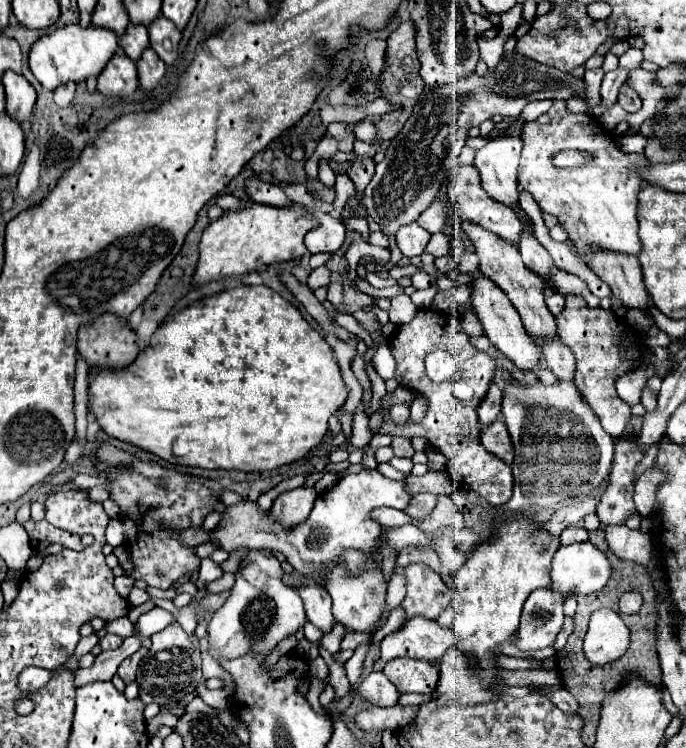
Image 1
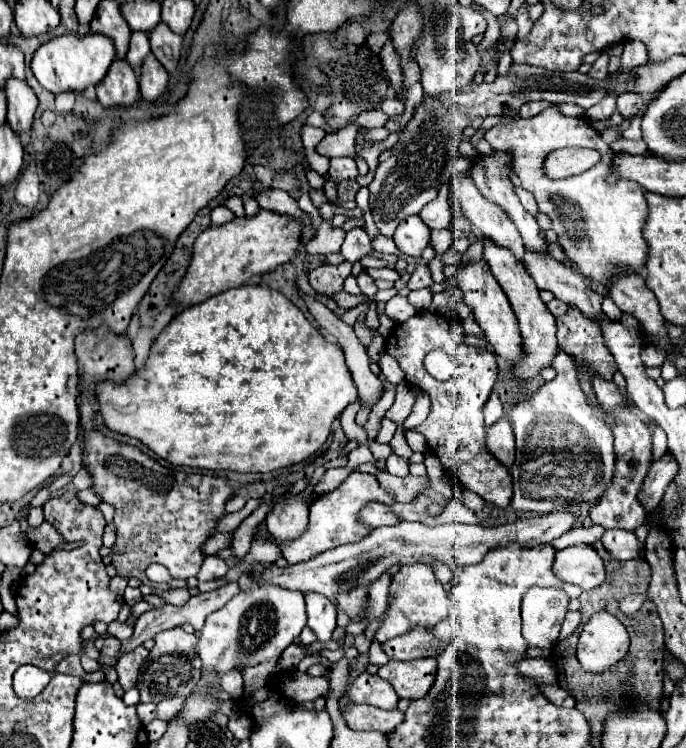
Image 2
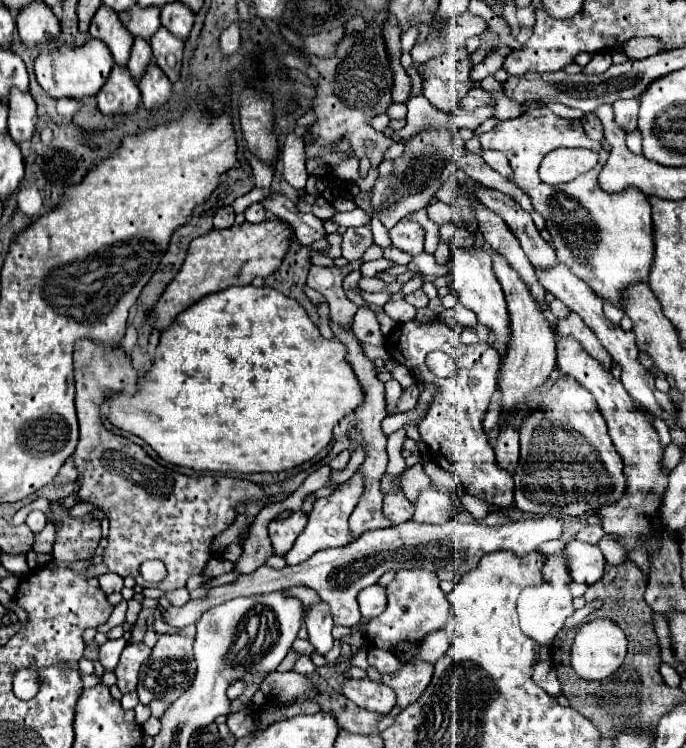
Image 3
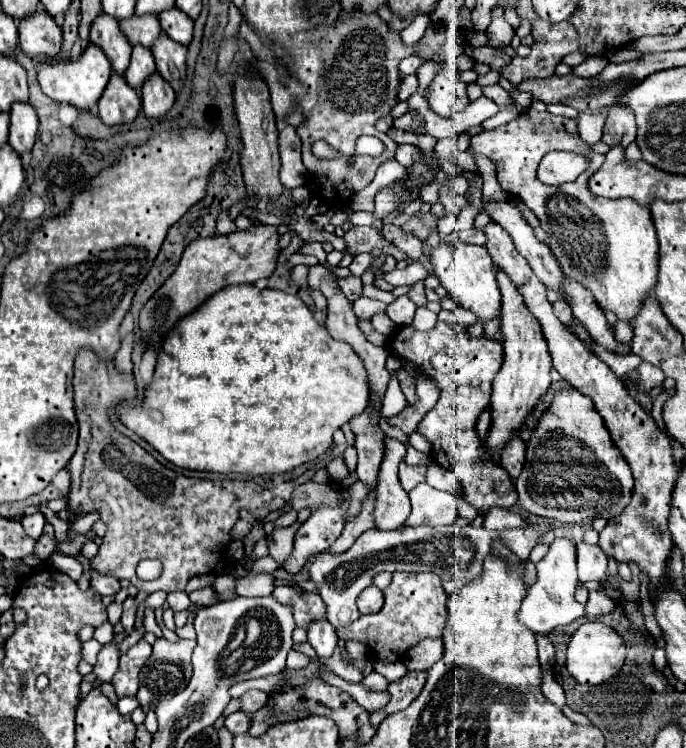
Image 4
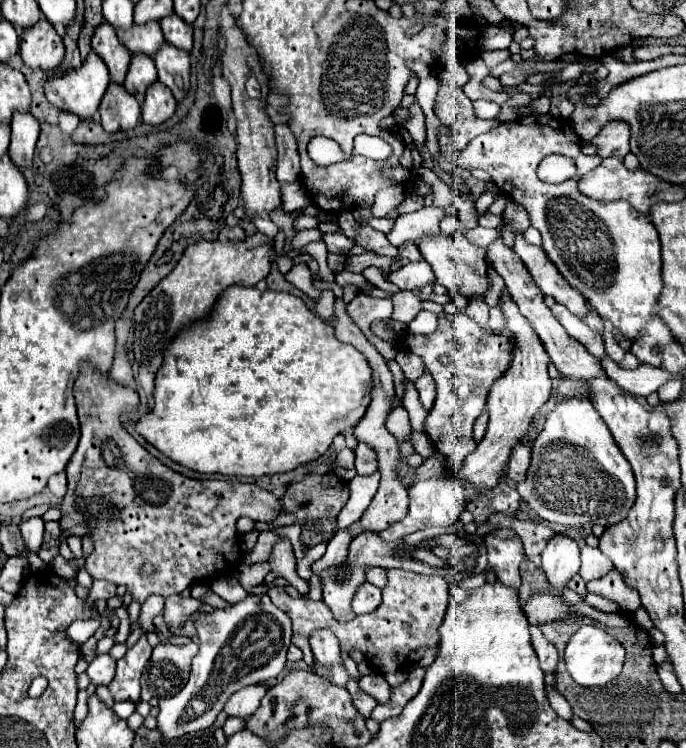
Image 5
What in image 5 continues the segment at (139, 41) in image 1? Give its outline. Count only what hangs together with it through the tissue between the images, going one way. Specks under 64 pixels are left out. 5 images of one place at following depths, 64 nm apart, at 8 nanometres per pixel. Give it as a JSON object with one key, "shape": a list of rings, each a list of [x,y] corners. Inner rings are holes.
{"shape":[[[132,56],[130,70],[124,80],[124,90],[130,92],[132,96],[136,96],[136,100],[142,104],[148,86],[154,84],[156,80],[158,78],[156,78],[154,60],[148,60],[148,56]]]}

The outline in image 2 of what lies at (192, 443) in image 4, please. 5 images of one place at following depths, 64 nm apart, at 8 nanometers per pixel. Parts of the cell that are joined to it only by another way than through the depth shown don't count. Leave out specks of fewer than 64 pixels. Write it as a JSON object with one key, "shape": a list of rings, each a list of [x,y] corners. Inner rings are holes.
{"shape":[[[246,284],[216,294],[200,304],[182,310],[154,340],[150,348],[150,356],[146,360],[146,368],[142,372],[138,372],[128,384],[100,384],[100,388],[96,388],[96,396],[100,402],[104,424],[110,430],[144,442],[152,452],[156,452],[160,458],[168,460],[170,464],[208,468],[208,470],[234,470],[234,472],[274,472],[298,464],[308,456],[312,456],[316,450],[320,450],[332,432],[332,422],[344,412],[346,406],[358,400],[358,390],[350,376],[348,366],[344,364],[342,348],[338,344],[326,342],[322,334],[306,320],[306,316],[298,306],[294,306],[284,294],[268,286]]]}

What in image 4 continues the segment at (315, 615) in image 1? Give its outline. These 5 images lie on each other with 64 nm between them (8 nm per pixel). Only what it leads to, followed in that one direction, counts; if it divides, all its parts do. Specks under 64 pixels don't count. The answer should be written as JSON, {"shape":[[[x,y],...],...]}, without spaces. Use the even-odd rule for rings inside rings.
{"shape":[[[328,620],[310,624],[308,644],[316,650],[318,658],[330,658],[338,646],[338,636],[334,632],[334,626]]]}

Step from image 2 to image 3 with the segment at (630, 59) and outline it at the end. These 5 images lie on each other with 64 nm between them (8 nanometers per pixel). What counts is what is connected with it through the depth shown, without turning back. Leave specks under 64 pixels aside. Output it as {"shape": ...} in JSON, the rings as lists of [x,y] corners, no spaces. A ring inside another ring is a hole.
{"shape":[[[636,38],[636,40],[628,40],[624,44],[624,52],[628,54],[628,58],[632,60],[640,60],[640,58],[648,58],[650,54],[656,54],[664,48],[662,40],[656,38]]]}

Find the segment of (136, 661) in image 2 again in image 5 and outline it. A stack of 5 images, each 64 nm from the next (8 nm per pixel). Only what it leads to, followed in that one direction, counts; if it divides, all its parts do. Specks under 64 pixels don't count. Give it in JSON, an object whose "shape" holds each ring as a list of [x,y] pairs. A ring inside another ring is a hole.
{"shape":[[[146,634],[140,636],[140,640],[124,654],[124,658],[118,660],[116,676],[108,684],[110,694],[114,696],[114,702],[140,702],[140,676],[144,666],[148,664],[152,654],[152,648],[146,640]]]}

